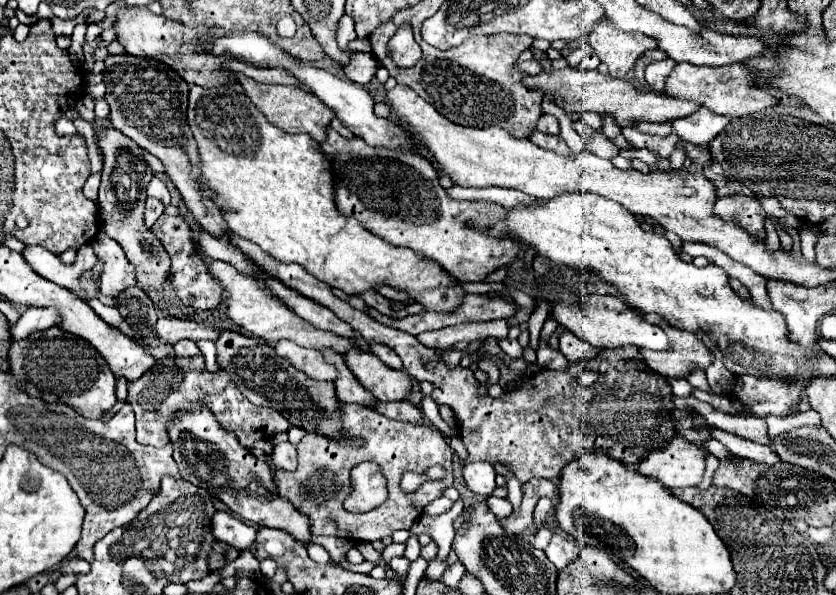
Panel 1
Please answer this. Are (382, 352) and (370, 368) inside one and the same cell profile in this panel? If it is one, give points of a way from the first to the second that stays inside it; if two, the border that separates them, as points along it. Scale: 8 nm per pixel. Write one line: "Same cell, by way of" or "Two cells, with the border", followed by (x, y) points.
Two cells, with the border (372, 353), (375, 354), (376, 359), (381, 360), (381, 362), (383, 362), (385, 366), (388, 366), (389, 368), (392, 368), (396, 371), (404, 371)

